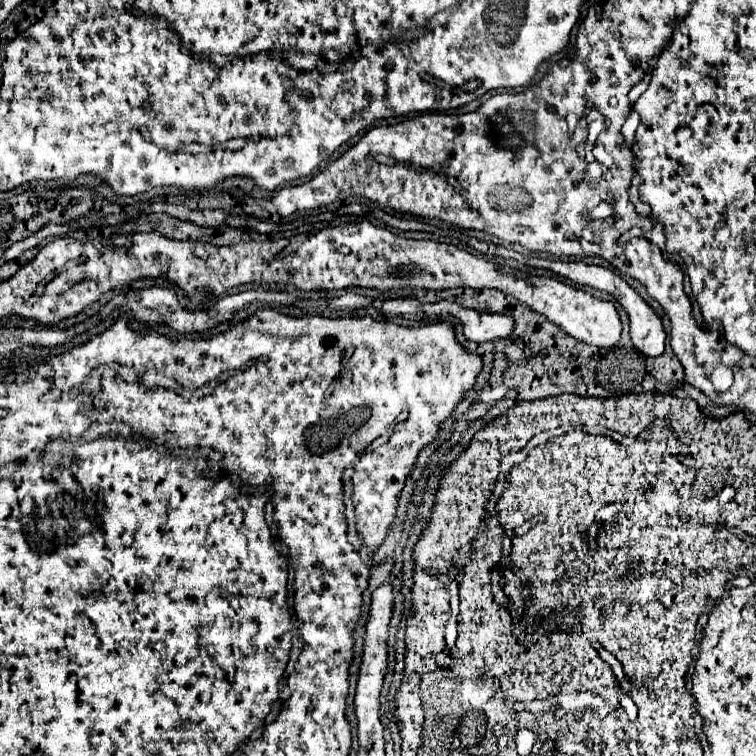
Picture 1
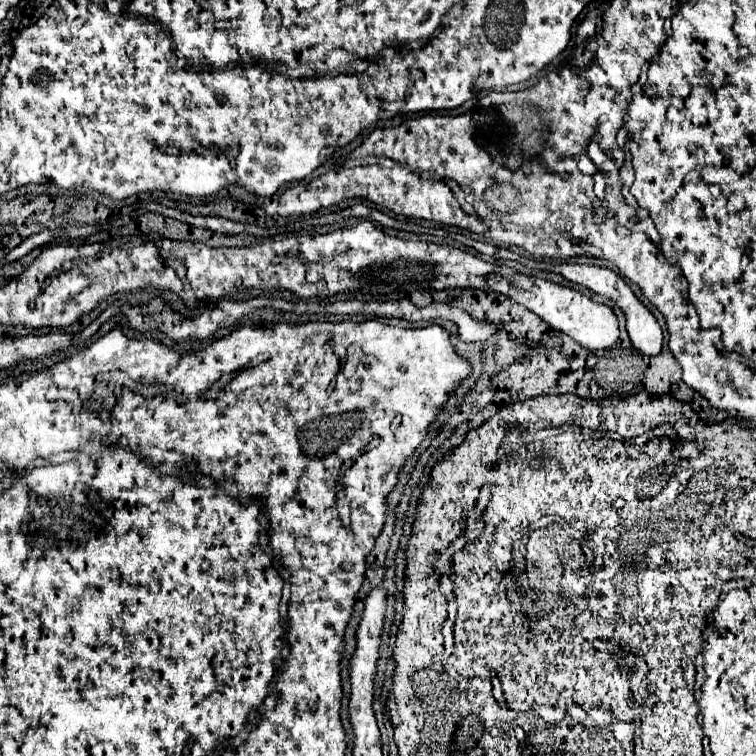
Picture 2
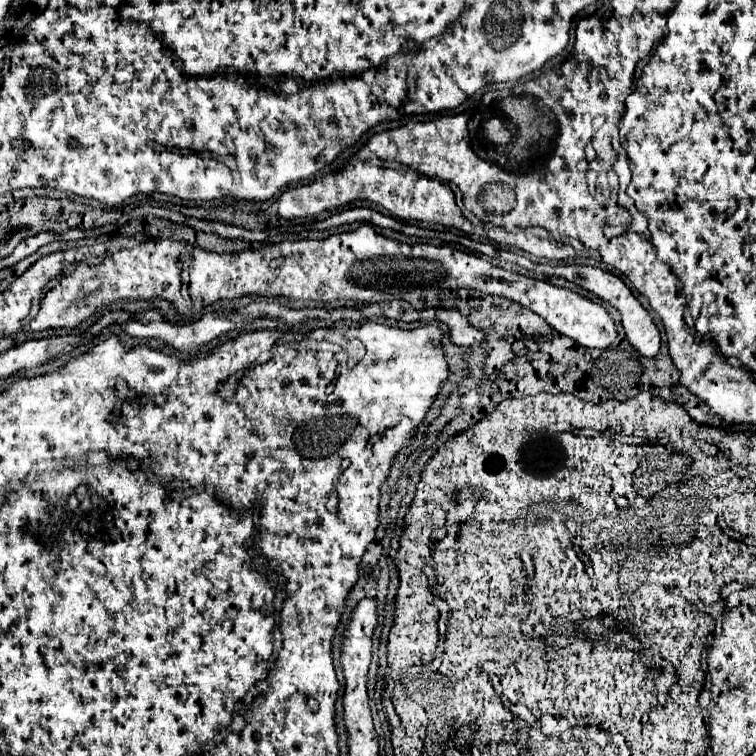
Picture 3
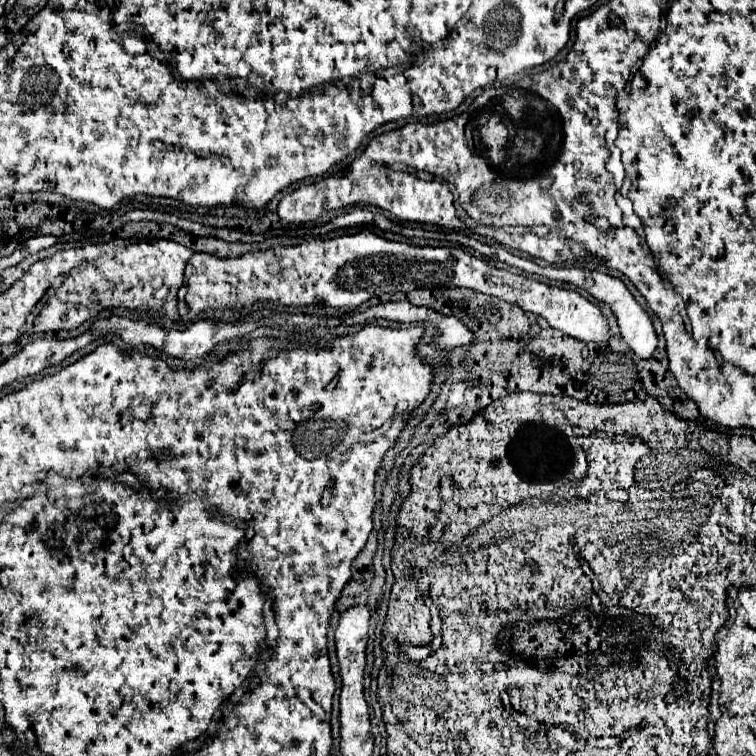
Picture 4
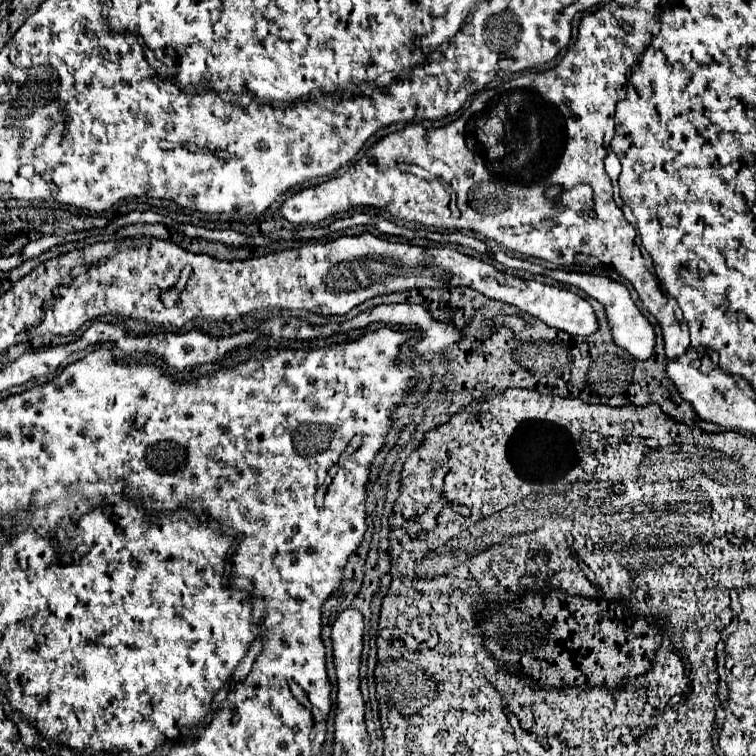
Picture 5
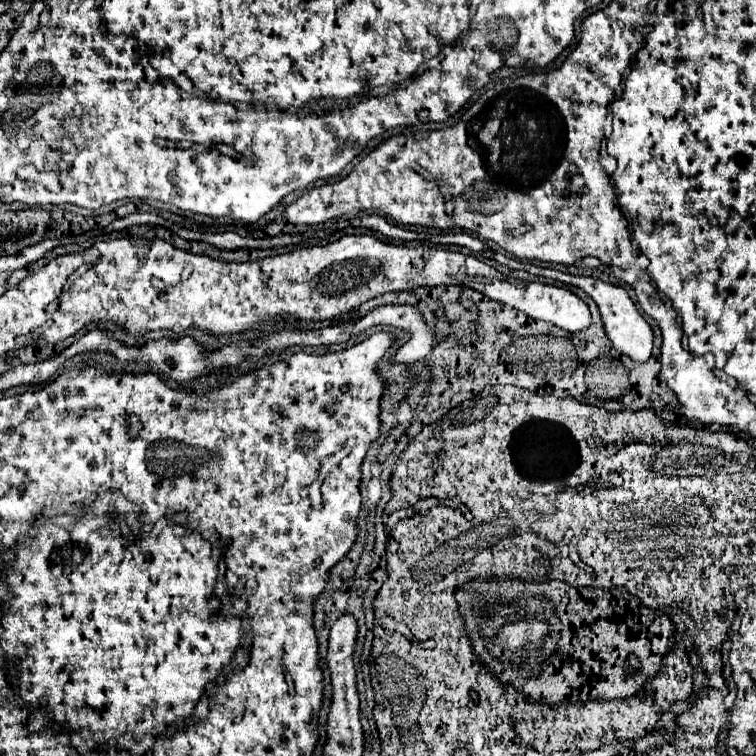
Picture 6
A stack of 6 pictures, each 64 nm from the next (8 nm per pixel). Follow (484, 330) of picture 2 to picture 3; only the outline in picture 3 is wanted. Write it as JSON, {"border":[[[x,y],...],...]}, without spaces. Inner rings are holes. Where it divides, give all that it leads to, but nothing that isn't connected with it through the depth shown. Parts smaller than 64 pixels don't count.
{"border":[[[440,310],[440,316],[444,312],[444,324],[450,330],[450,342],[456,346],[476,346],[482,340],[482,330],[476,330],[468,324],[468,320],[456,312]]]}

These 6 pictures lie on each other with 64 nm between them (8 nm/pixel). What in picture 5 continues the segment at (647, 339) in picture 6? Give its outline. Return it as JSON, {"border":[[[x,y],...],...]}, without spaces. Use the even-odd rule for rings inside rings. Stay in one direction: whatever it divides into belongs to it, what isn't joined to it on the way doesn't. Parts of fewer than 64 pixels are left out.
{"border":[[[503,251],[496,252],[493,257],[497,262],[508,266],[508,268],[522,268],[522,270],[528,270],[532,274],[546,274],[546,276],[562,282],[562,284],[574,284],[576,288],[584,290],[588,296],[592,296],[594,300],[598,300],[604,306],[606,316],[608,316],[608,322],[610,322],[610,328],[612,328],[612,338],[614,338],[614,342],[620,348],[624,348],[626,352],[630,352],[636,360],[648,360],[652,356],[652,352],[654,352],[654,328],[642,316],[642,312],[636,308],[636,304],[630,298],[628,288],[622,282],[614,282],[610,278],[592,276],[592,274],[578,274],[578,272],[566,272],[566,270],[546,270],[540,264],[532,264],[532,262],[520,260],[520,258],[510,256],[510,254],[506,254]]]}

